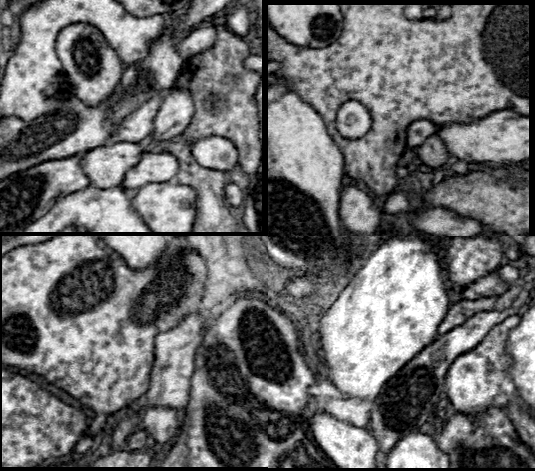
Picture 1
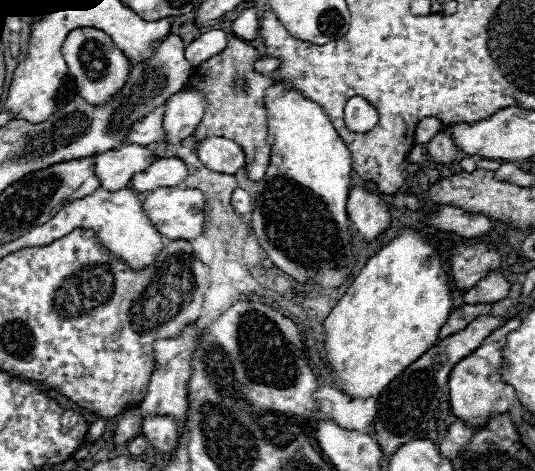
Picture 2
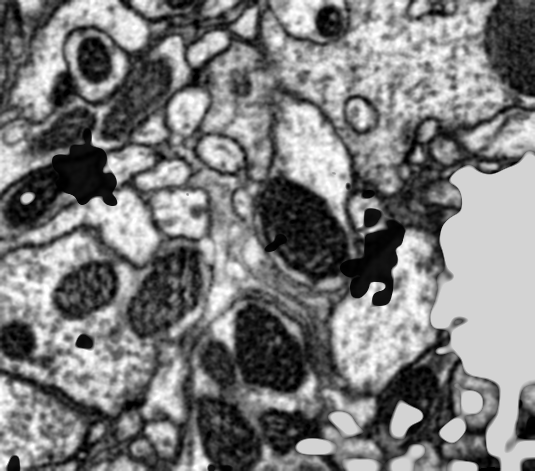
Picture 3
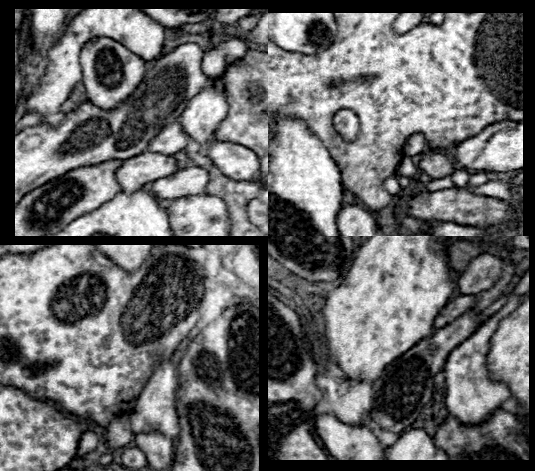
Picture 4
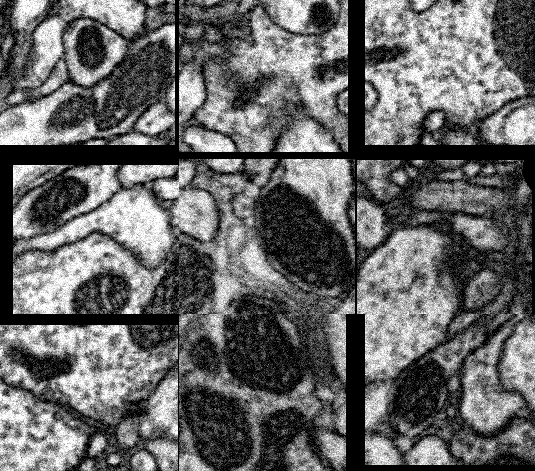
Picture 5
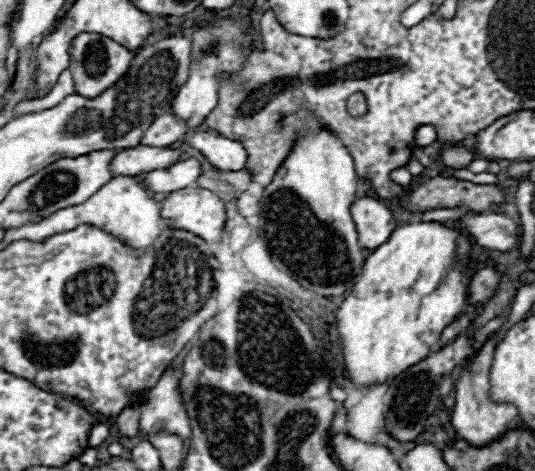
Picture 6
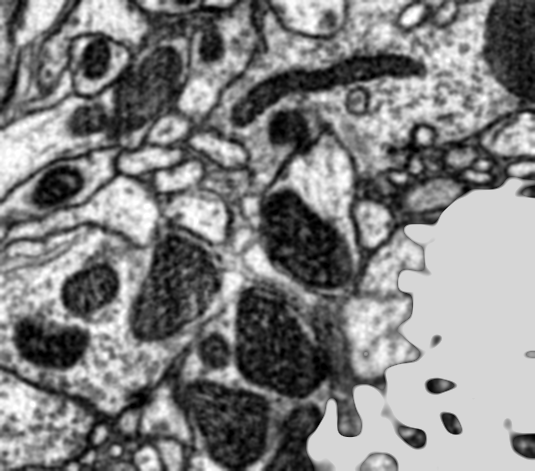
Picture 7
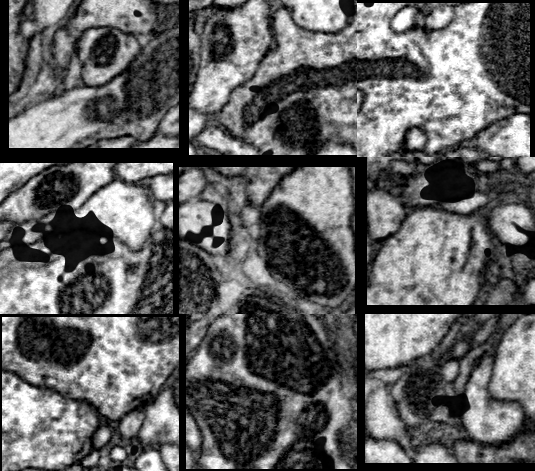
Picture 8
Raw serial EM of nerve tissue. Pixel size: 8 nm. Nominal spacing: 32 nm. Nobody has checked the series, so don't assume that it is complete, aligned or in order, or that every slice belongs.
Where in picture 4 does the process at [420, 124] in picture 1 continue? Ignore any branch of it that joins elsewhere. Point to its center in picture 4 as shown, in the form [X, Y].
[417, 143]

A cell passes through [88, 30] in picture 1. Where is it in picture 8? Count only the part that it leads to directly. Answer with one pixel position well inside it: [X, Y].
[105, 52]

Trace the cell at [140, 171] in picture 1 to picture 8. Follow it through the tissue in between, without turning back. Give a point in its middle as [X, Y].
[188, 186]

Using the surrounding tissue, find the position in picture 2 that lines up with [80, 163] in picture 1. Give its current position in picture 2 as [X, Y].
[86, 167]

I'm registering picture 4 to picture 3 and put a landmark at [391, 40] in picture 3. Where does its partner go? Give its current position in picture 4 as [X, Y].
[379, 52]

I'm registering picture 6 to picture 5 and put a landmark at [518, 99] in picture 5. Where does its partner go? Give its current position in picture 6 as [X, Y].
[510, 112]

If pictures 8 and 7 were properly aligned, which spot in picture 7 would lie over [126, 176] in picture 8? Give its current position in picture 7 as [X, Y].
[132, 170]

